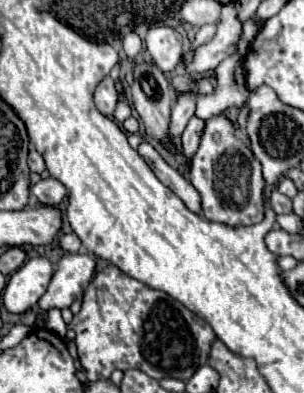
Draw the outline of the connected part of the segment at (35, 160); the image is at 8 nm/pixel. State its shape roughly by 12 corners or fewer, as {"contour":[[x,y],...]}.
{"contour":[[35,148],[29,150],[31,172],[41,174],[45,162]]}

